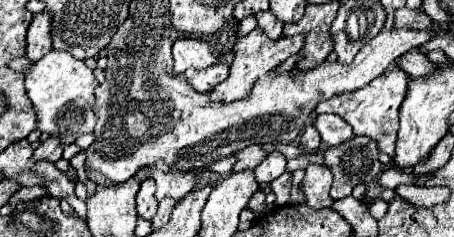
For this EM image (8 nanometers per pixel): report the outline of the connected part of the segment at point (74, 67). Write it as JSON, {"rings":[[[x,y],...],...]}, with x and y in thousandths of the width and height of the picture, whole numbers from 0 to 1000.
{"rings":[[[108,215],[86,266],[73,266],[64,308],[55,316],[55,376],[59,376],[59,401],[64,401],[68,435],[73,435],[73,451],[77,451],[86,553],[95,553],[104,570],[121,570],[139,603],[139,620],[156,612],[174,570],[205,561],[209,519],[214,519],[214,485],[205,468],[205,443],[214,426],[209,392],[205,392],[209,367],[214,367],[214,342],[209,342],[205,300],[183,257],[152,232],[148,215]]]}

